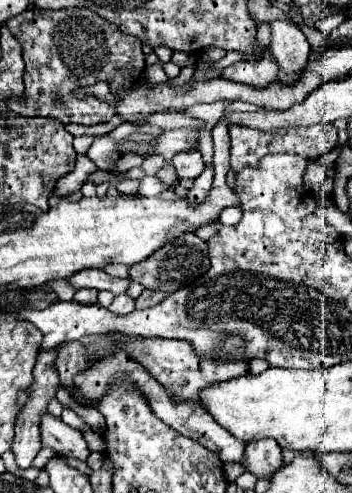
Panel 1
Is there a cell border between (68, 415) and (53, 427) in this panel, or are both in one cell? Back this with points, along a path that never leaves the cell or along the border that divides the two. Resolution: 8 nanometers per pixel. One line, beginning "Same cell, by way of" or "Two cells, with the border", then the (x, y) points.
Two cells, with the border (61, 419), (63, 419), (69, 426), (71, 426), (71, 428), (80, 430), (83, 433)

